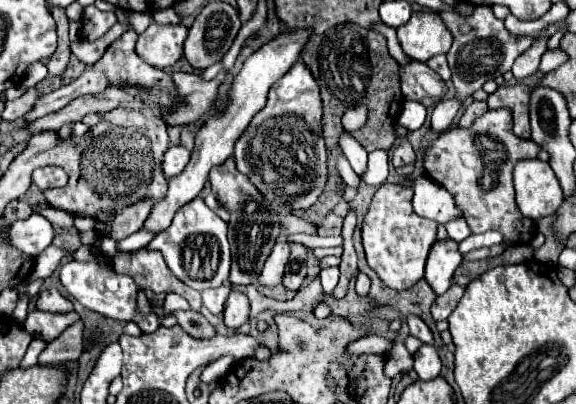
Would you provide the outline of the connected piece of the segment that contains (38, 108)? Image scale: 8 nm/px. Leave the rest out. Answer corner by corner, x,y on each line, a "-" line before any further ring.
127,30
119,40
115,40
115,42
107,48
105,56
103,56
93,68
87,68
87,70
85,70
77,80
73,80
71,84
61,86
59,90
47,94
47,96
43,96
43,98
39,98
39,100
33,104
33,108
29,110
29,114
25,114
25,118
23,118
25,124
35,122
37,118
41,118
41,116
45,116
45,114
55,112
57,108
63,108
65,104
69,104
73,98
77,98
77,96
81,96
81,94
95,94
95,92
101,92
101,90
105,90
107,86
117,84
117,82
121,82
121,80
125,80
127,86
141,84
141,86
151,88
151,86
157,86
157,84
159,84
159,86
161,86
161,92
173,90
173,80
171,80
169,74
165,74
163,70
157,70
157,68
149,66
147,62
143,62
143,60
137,56
137,52
135,52
135,42
137,42
137,34
135,34
135,31

